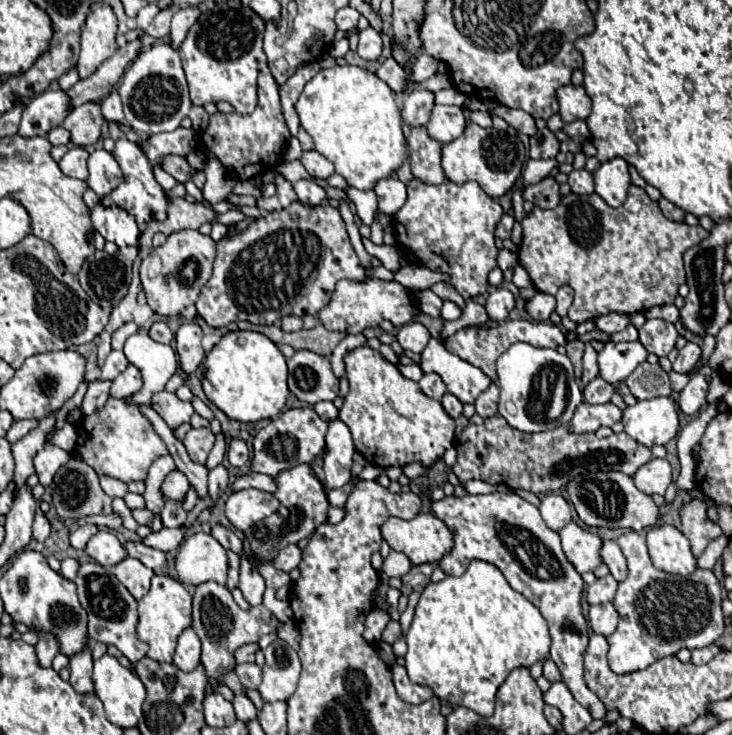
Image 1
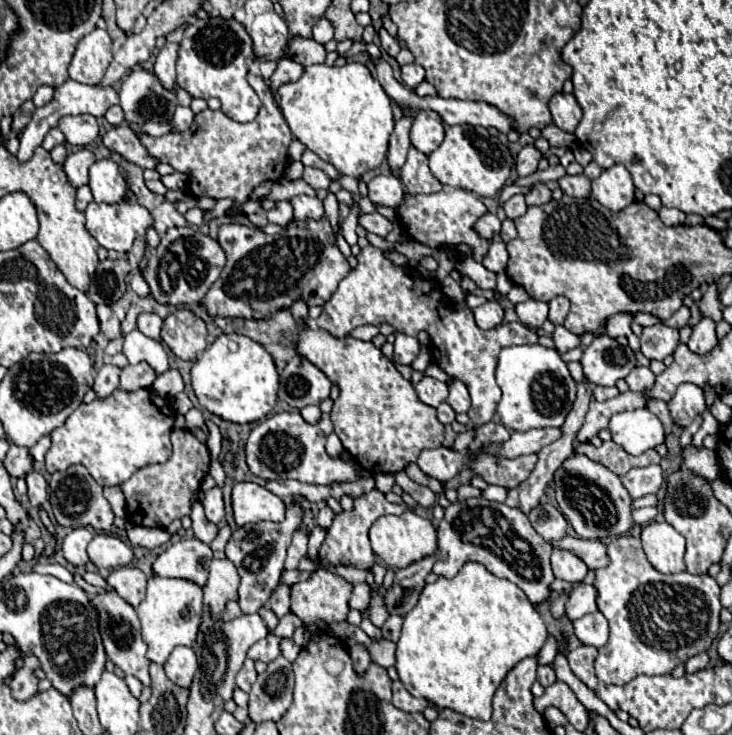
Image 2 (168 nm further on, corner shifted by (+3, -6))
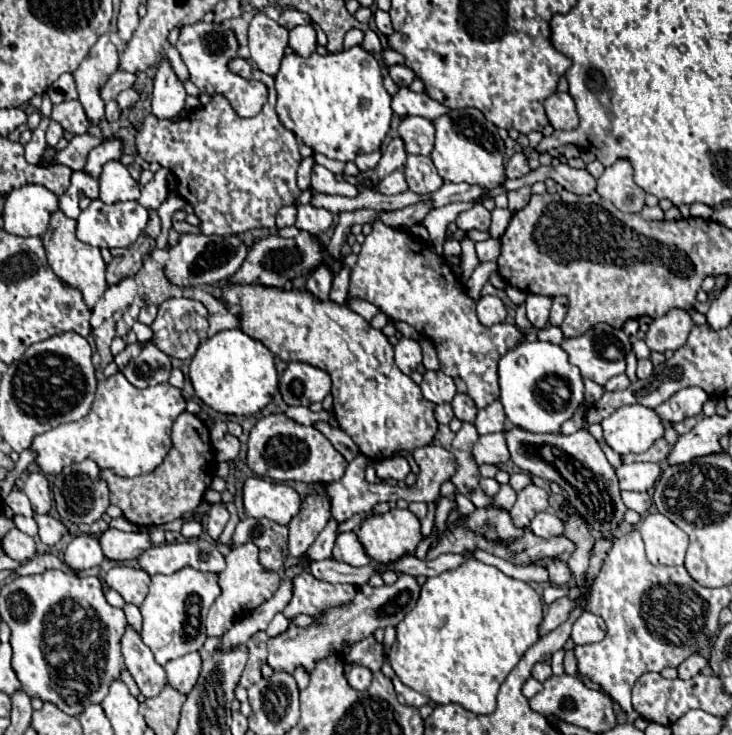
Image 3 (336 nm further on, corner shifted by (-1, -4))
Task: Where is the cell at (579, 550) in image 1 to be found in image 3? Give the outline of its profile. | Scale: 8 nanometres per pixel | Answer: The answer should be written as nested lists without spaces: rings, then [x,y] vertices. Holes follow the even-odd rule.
[[[550,559],[546,563],[546,569],[548,569],[548,575],[550,575],[550,583],[552,585],[558,585],[558,587],[564,587],[568,581],[570,581],[570,567],[560,561],[560,559]]]

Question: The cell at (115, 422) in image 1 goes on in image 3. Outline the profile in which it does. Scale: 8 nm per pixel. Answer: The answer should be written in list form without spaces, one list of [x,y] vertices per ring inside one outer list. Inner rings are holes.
[[[122,373],[98,381],[92,411],[74,423],[62,423],[52,431],[32,439],[30,451],[36,453],[34,463],[44,475],[58,475],[66,465],[92,459],[100,469],[112,469],[122,477],[152,473],[172,449],[170,431],[174,419],[186,409],[180,389],[170,383],[138,389]]]

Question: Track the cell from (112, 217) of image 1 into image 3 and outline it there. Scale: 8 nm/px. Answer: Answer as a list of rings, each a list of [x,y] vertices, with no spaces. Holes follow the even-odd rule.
[[[94,199],[88,209],[84,209],[76,219],[76,237],[82,243],[94,245],[94,247],[128,247],[132,245],[140,233],[144,233],[144,227],[148,223],[148,209],[144,209],[136,201],[124,201],[106,205],[100,199]]]

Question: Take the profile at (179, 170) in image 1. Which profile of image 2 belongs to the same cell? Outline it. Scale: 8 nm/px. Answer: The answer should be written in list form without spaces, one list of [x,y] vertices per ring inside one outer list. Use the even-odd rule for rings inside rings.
[[[126,125],[126,127],[112,127],[104,135],[104,145],[116,153],[120,153],[126,161],[132,161],[140,165],[142,169],[156,169],[158,159],[154,159],[148,149],[142,145],[138,135]]]

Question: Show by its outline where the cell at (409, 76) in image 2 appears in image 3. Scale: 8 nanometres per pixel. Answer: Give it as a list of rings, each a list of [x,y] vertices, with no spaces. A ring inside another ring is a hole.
[[[392,65],[392,67],[388,67],[388,73],[398,87],[408,87],[416,77],[414,71],[408,71],[408,67],[404,67],[404,65]]]

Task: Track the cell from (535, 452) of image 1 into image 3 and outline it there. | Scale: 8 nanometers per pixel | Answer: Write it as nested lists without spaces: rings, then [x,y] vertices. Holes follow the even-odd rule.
[[[662,437],[662,439],[658,439],[648,451],[644,451],[644,453],[638,453],[638,455],[626,455],[626,457],[622,457],[624,459],[624,463],[634,463],[634,461],[652,461],[652,463],[660,463],[662,459],[666,459],[668,457],[668,453],[670,453],[670,445],[666,443],[666,439]]]

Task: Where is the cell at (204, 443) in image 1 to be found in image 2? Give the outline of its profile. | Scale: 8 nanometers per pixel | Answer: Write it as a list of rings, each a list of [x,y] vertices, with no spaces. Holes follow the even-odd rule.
[[[188,429],[172,431],[172,445],[172,457],[166,463],[142,467],[124,485],[120,485],[126,495],[128,519],[134,525],[166,529],[174,519],[186,517],[190,513],[192,493],[200,487],[204,475],[210,469],[210,453],[206,443],[198,441]]]

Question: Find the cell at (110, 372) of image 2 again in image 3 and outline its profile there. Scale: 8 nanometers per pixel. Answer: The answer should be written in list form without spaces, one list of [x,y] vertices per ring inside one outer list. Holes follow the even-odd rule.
[[[136,341],[136,343],[128,345],[128,347],[126,347],[126,349],[124,349],[120,355],[116,355],[116,357],[114,357],[114,361],[118,363],[118,367],[120,367],[120,369],[124,369],[124,365],[126,365],[130,359],[134,359],[134,357],[140,353],[140,349],[142,349],[142,347],[140,347],[140,343]]]

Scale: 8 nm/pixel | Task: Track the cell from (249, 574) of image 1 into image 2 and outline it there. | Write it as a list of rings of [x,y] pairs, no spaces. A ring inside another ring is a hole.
[[[296,501],[286,503],[286,519],[280,523],[274,521],[260,521],[254,525],[244,525],[238,527],[236,533],[232,533],[228,545],[226,545],[226,557],[236,565],[238,575],[240,575],[240,585],[238,585],[238,605],[244,613],[258,613],[272,591],[280,585],[280,575],[284,571],[284,557],[286,557],[286,547],[290,545],[292,533],[300,529],[304,519],[304,507]]]

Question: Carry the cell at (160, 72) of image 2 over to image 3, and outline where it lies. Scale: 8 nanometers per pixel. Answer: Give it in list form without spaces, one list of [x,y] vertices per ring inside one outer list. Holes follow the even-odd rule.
[[[162,59],[154,79],[154,93],[152,93],[152,115],[158,119],[172,119],[184,109],[186,91],[178,81],[176,73],[172,71],[168,59]]]

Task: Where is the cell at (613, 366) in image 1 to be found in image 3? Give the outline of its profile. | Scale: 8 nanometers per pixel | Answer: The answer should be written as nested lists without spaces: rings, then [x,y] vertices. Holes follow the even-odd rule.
[[[598,323],[594,327],[590,327],[584,335],[578,337],[570,337],[564,339],[560,343],[560,347],[568,353],[568,359],[572,365],[576,365],[582,373],[584,379],[592,379],[598,385],[606,385],[606,381],[614,375],[624,373],[626,369],[626,355],[632,349],[628,335],[622,329],[614,329],[606,323]]]

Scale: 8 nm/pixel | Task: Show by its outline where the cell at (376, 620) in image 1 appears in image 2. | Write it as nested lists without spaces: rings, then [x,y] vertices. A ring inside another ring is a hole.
[[[362,643],[350,647],[350,657],[352,657],[354,665],[356,665],[356,671],[360,671],[360,673],[370,665],[370,653],[368,653],[366,645],[362,645]]]

